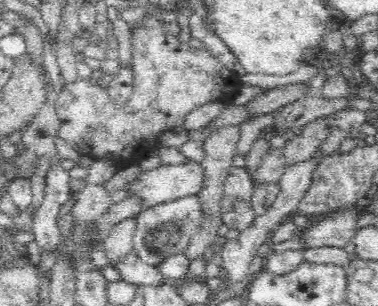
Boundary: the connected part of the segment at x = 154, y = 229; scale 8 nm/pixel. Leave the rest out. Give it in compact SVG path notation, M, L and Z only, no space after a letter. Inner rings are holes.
M195 195L144 206L136 215L137 227L132 239L132 251L141 261L154 266L159 266L172 255L183 254L189 247L191 236L197 231L200 215L198 197Z

